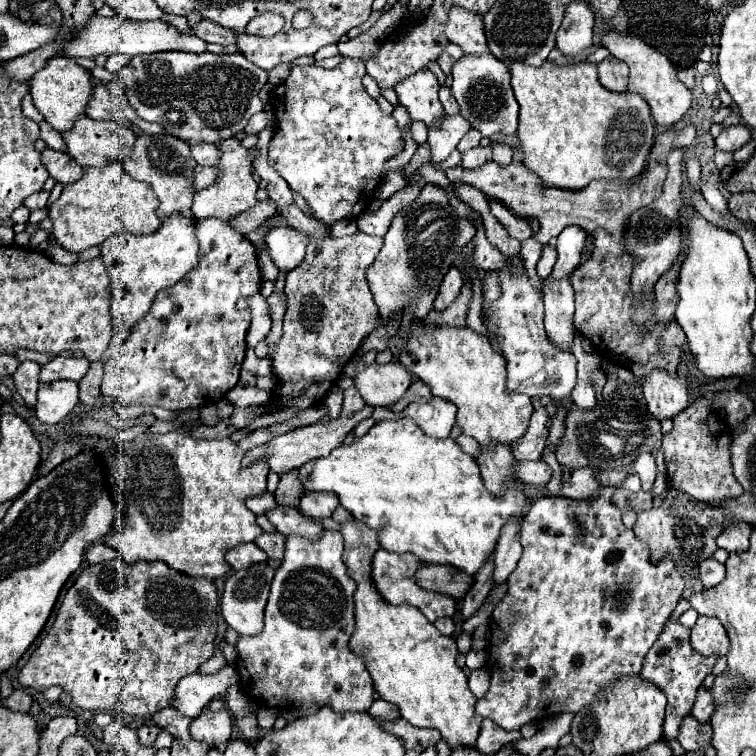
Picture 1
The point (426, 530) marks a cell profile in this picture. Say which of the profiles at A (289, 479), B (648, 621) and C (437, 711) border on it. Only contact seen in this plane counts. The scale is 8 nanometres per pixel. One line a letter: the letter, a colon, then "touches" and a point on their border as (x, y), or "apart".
A: touches (300, 480)
B: touches (526, 510)
C: touches (370, 527)

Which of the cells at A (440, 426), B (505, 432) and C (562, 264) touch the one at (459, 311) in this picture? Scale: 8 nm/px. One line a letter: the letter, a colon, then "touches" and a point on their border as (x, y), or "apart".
A: apart
B: touches (443, 324)
C: apart

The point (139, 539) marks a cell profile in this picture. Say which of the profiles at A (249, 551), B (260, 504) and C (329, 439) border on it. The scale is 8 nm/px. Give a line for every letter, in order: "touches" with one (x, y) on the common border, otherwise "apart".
A: touches (230, 549)
B: touches (248, 498)
C: touches (254, 462)

